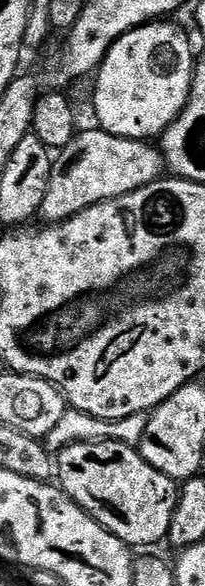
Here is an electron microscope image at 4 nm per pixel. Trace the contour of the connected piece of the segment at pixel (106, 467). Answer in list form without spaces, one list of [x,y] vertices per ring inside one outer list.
[[[78,442],[69,448],[58,451],[57,454],[57,479],[58,485],[64,494],[69,495],[78,506],[86,512],[91,518],[96,518],[100,524],[109,532],[113,532],[113,536],[117,536],[127,546],[138,548],[138,546],[147,546],[143,548],[151,548],[154,542],[163,542],[169,532],[169,524],[173,524],[173,512],[177,508],[177,500],[179,499],[179,486],[169,476],[165,476],[161,472],[157,472],[157,468],[153,468],[153,464],[149,464],[142,458],[138,449],[124,442]]]

